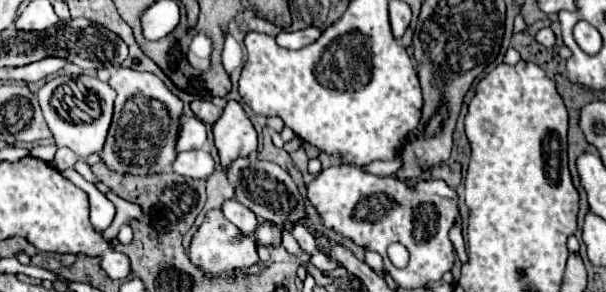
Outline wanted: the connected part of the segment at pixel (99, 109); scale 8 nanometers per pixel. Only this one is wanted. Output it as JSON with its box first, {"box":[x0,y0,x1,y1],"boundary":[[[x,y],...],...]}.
{"box":[38,79,114,159],"boundary":[[[52,79],[48,81],[40,91],[38,91],[38,99],[40,99],[40,107],[44,111],[44,119],[48,123],[48,129],[52,131],[54,139],[56,139],[56,147],[70,147],[80,159],[86,159],[92,153],[100,153],[100,149],[104,147],[108,129],[110,129],[110,121],[112,121],[112,107],[114,107],[114,89],[106,83],[100,83],[100,87],[92,89],[92,93],[86,97],[86,101],[78,101],[74,95],[66,95],[64,91],[64,83],[70,83],[72,79]]]}

